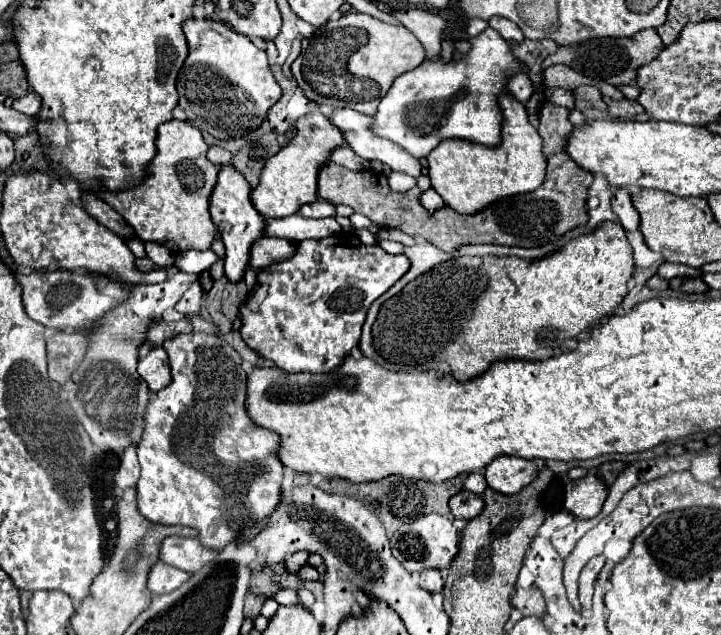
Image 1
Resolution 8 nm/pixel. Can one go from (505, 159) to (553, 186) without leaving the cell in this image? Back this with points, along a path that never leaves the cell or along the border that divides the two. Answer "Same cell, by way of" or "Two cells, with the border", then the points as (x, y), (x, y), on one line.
Two cells, with the border (498, 201), (511, 196), (533, 192), (545, 181), (547, 159), (543, 154), (544, 142), (539, 133)

